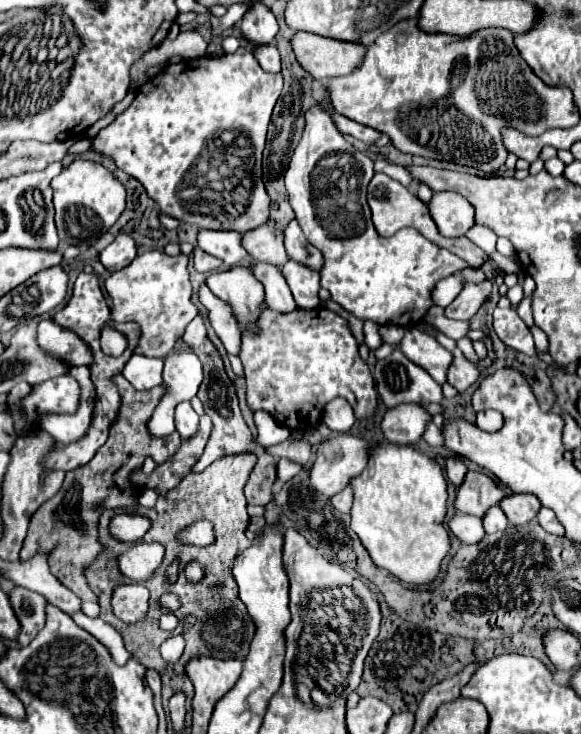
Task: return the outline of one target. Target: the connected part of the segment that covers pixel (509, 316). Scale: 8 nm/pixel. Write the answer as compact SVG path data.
M494 309L494 331L496 335L512 349L526 353L530 357L538 357L534 341L532 341L532 333L530 329L524 325L524 321L516 315L516 311L512 309Z

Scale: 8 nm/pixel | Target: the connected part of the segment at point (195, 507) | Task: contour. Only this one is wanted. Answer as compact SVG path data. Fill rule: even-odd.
M236 453L230 457L220 457L218 461L214 461L212 465L208 465L202 473L192 473L186 475L174 489L170 489L164 497L158 497L156 501L156 509L142 509L142 515L148 515L152 519L152 529L150 533L146 533L144 541L146 543L162 543L166 553L164 553L164 567L174 559L180 557L182 559L182 567L186 567L190 561L196 561L202 565L204 575L200 583L192 583L188 581L184 575L178 577L178 581L174 585L166 585L164 583L164 571L162 567L158 567L154 571L154 575L150 579L146 579L146 587L150 589L150 607L146 613L144 621L138 621L134 625L128 625L124 621L120 621L114 613L112 613L112 593L116 589L116 585L120 585L120 569L118 569L118 555L124 553L128 549L128 545L118 543L110 537L98 535L98 541L102 543L102 549L106 553L98 555L90 565L86 565L84 575L86 581L90 585L90 589L98 595L98 603L100 603L100 619L114 625L122 639L126 649L148 669L156 669L162 675L162 685L164 685L164 693L162 693L162 701L164 705L170 701L170 697L178 691L186 693L186 701L190 701L194 689L188 681L178 679L178 663L172 665L162 665L162 657L158 653L158 645L170 637L170 635L184 635L186 639L186 649L184 649L184 657L182 657L182 665L192 659L194 655L210 655L210 657L218 657L218 659L244 659L248 655L250 649L250 641L254 635L254 623L246 611L246 607L242 605L240 597L238 597L238 585L234 581L232 575L232 563L238 557L238 553L242 553L244 549L248 549L252 545L252 541L246 537L246 527L248 527L248 513L246 513L246 499L244 499L244 485L248 481L248 475L252 471L256 463L256 457L252 453ZM196 521L210 521L214 525L214 543L206 545L206 547L194 547L188 545L184 547L178 541L178 533L186 527L190 527ZM164 593L174 593L180 597L180 607L174 611L178 617L186 617L186 615L194 615L200 623L200 627L180 627L174 633L166 633L158 627L158 617L160 617L160 595Z

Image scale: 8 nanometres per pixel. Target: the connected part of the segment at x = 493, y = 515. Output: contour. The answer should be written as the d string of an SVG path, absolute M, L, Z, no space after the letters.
M494 505L494 509L486 511L486 517L482 517L484 523L484 531L486 533L496 533L496 531L504 531L506 529L506 515L502 513L502 509L498 505Z

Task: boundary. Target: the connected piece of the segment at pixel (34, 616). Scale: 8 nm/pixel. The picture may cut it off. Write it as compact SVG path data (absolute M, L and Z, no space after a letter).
M18 585L8 595L10 595L10 605L20 623L20 633L18 633L16 641L22 647L26 647L36 637L36 633L44 627L48 601L42 595L34 593L30 589L22 589Z

